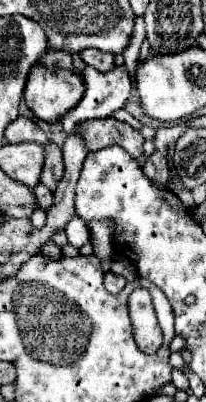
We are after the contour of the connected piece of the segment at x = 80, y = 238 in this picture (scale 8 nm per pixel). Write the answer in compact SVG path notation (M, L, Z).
M72 219L72 223L68 223L66 235L68 235L70 245L74 245L74 247L78 247L78 249L90 241L88 227L86 227L86 223L84 223L82 219Z

